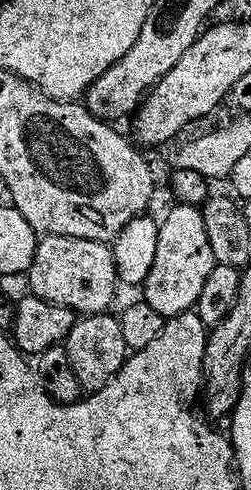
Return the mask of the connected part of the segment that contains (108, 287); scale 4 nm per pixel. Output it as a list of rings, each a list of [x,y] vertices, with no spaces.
[[[47,236],[38,243],[27,279],[36,299],[58,304],[82,317],[108,313],[117,296],[117,288],[119,289],[112,247],[66,236]]]

